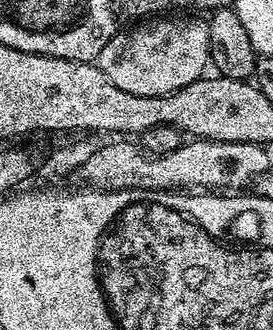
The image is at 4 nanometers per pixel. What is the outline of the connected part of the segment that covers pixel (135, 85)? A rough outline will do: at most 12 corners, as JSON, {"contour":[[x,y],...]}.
{"contour":[[208,22],[118,31],[97,66],[119,89],[166,95],[210,66]]}

